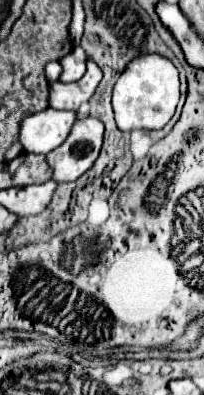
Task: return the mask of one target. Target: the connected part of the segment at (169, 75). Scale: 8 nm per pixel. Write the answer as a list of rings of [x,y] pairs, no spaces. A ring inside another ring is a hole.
[[[139,56],[119,76],[113,88],[113,110],[115,122],[121,132],[131,130],[161,130],[175,114],[179,104],[179,72],[171,60],[163,56]]]

